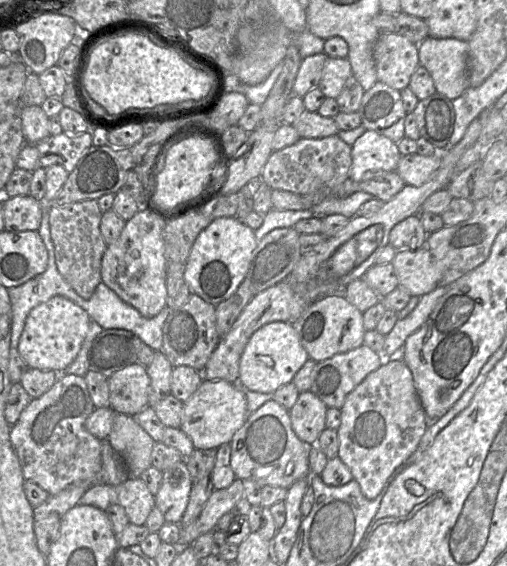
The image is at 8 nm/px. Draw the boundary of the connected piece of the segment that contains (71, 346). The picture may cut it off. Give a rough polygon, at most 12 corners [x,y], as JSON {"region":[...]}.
{"region":[[54,296],[30,311],[18,353],[28,369],[63,373],[90,323]]}

